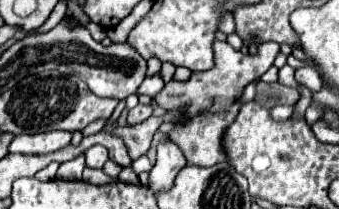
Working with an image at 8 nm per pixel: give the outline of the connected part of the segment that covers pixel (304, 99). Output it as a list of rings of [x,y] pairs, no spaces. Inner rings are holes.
[[[300,85],[299,90],[301,97],[295,105],[295,111],[292,115],[292,118],[301,118],[305,116],[307,108],[311,105],[313,98],[312,93],[305,86]]]

